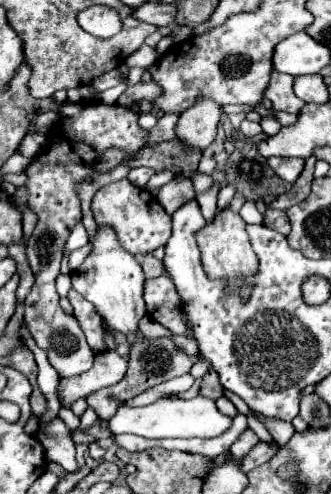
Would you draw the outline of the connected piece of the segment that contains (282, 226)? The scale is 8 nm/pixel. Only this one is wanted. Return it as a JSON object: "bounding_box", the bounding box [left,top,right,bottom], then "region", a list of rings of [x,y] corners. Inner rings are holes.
{"bounding_box":[264,209,290,235],"region":[[[266,209],[266,213],[264,213],[264,225],[272,227],[274,231],[280,231],[282,235],[290,233],[288,217],[286,217],[284,211],[278,211],[278,209]]]}

